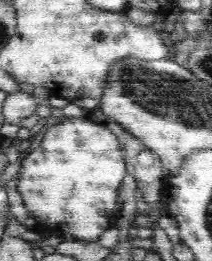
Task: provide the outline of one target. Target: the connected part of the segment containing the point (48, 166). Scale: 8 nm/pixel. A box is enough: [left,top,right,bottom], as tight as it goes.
[18,118,126,241]

